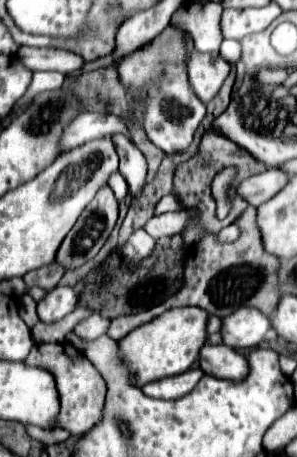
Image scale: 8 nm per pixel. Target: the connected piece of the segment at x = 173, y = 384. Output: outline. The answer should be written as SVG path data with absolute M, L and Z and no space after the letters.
M192 368L180 376L170 376L158 382L150 382L142 386L142 392L150 398L162 398L162 400L176 400L192 392L192 388L198 384L198 380L204 376L200 368Z

